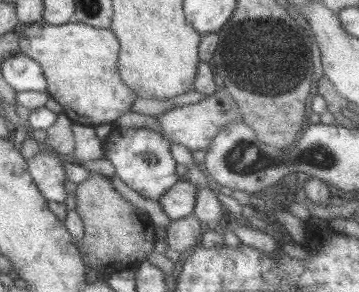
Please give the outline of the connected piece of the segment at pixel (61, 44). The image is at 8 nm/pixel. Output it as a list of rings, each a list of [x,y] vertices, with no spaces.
[[[43,19],[40,22],[21,26],[19,29],[20,51],[26,57],[35,59],[41,66],[47,79],[47,93],[54,98],[73,123],[96,126],[117,121],[130,111],[138,93],[122,81],[119,72],[118,58],[120,53],[119,40],[110,28],[95,28],[80,22],[68,22],[52,25]]]

